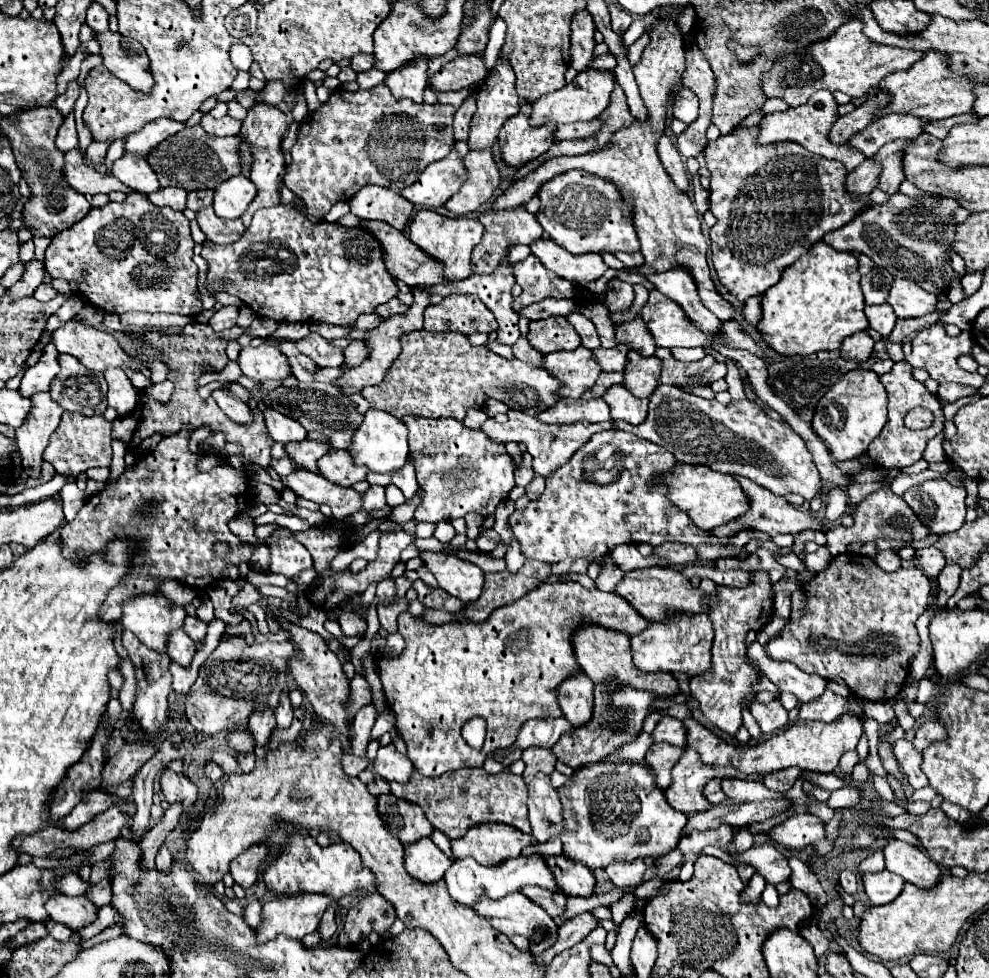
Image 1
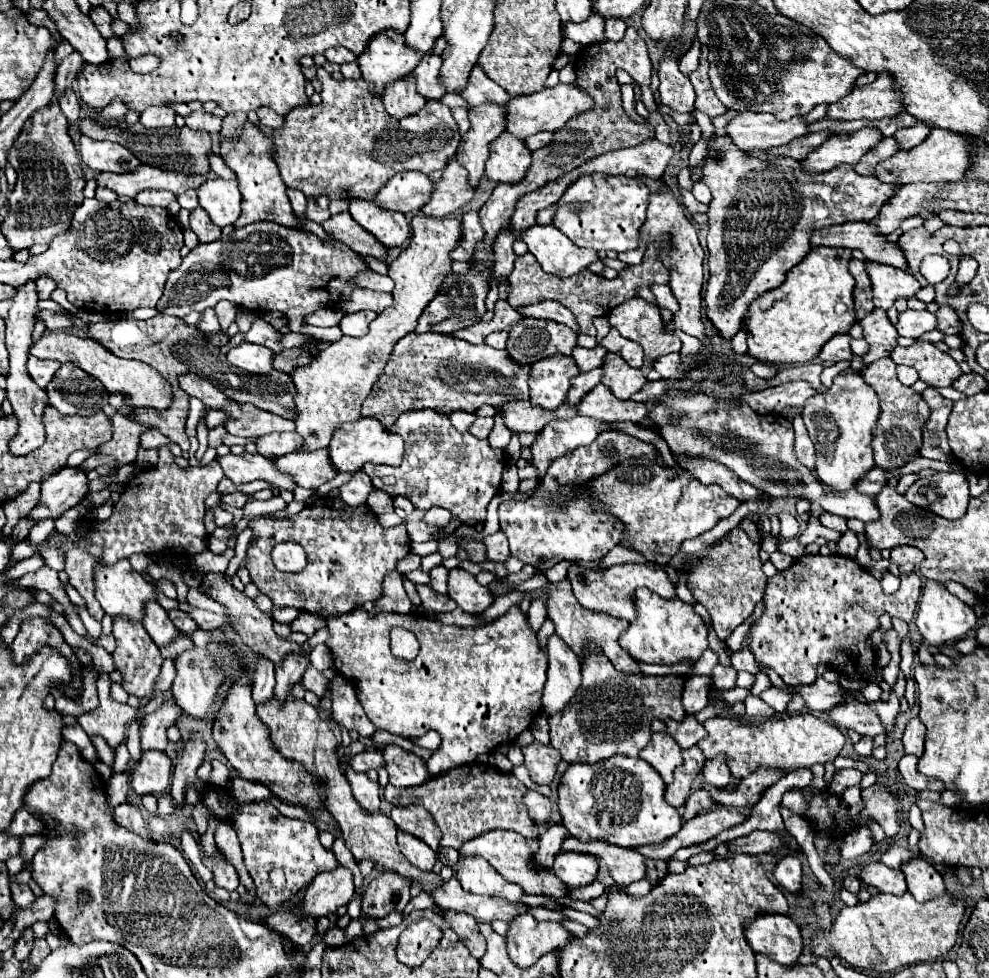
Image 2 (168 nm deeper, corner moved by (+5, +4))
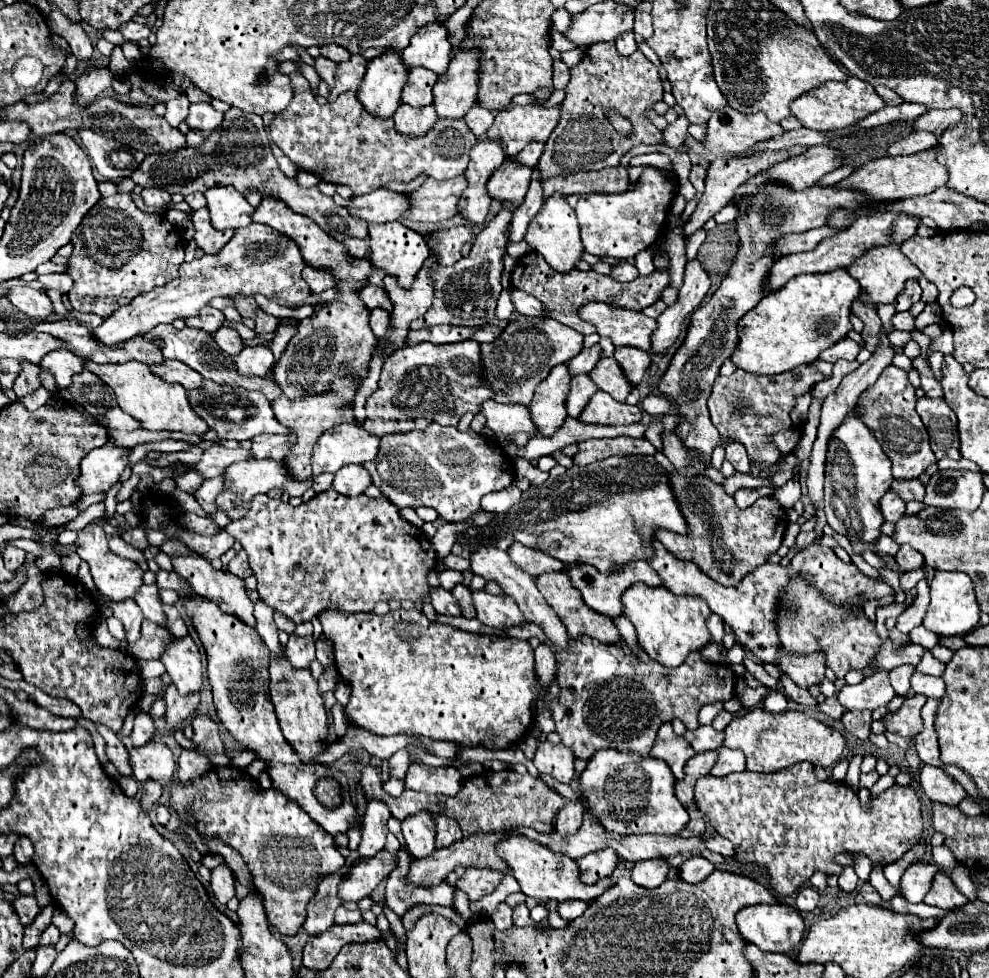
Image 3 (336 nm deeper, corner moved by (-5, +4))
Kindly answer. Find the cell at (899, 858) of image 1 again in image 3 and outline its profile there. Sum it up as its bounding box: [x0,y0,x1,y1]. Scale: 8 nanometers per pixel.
[925,872,967,910]

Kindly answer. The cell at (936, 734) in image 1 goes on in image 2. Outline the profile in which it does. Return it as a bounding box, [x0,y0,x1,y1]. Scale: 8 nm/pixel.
[903,718,925,758]

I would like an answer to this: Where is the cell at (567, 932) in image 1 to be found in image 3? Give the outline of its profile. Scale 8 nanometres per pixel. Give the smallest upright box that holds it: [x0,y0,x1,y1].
[491,902,513,931]

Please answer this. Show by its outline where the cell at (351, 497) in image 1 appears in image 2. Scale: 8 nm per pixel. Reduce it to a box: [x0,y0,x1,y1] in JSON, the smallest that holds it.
[215,452,295,490]

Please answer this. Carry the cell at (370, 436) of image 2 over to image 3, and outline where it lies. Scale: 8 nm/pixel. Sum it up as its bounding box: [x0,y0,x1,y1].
[313,424,381,476]

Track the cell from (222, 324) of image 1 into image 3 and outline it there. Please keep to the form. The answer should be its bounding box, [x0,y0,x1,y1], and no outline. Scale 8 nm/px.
[187,306,225,332]

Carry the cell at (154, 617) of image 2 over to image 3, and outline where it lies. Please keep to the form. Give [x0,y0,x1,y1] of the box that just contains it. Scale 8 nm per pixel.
[135,586,167,626]

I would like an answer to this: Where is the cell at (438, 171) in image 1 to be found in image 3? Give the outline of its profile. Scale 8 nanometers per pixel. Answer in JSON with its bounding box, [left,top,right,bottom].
[349,188,411,222]

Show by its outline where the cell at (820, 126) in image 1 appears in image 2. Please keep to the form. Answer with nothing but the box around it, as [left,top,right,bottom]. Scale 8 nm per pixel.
[727,112,807,150]

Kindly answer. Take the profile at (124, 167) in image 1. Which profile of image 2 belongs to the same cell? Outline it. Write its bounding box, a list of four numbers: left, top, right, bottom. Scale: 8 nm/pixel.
[79,136,139,174]

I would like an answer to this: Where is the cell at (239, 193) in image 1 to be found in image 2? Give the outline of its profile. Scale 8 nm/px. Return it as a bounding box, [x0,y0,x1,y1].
[199,180,241,226]

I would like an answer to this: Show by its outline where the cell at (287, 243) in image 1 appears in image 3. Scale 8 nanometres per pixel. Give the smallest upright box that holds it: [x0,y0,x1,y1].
[93,224,311,346]

